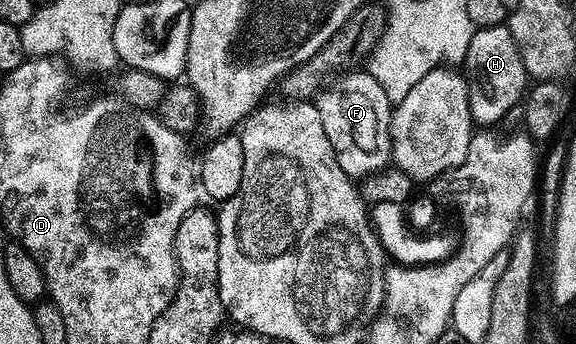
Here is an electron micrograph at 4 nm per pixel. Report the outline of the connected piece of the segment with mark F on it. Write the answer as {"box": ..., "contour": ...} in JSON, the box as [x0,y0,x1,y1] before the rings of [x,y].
{"box":[313,71,393,179],"contour":[[[352,71],[335,78],[313,104],[321,115],[321,123],[325,127],[325,135],[329,135],[329,143],[333,143],[333,151],[337,163],[341,163],[341,171],[352,179],[370,179],[383,172],[392,164],[391,159],[391,115],[393,103],[389,95],[385,95],[385,87],[373,79],[366,71]]]}

